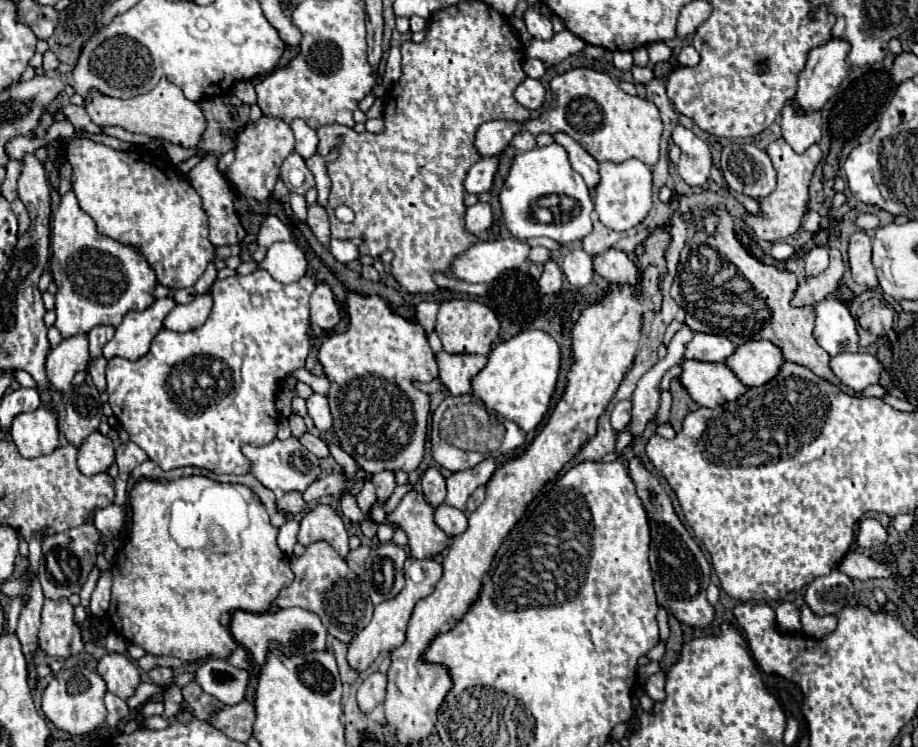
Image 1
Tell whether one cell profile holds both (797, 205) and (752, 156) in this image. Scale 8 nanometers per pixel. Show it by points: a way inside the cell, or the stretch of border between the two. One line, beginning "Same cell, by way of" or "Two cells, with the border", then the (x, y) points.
Two cells, with the border (758, 200), (764, 196), (769, 196), (777, 186), (776, 171), (765, 150)

